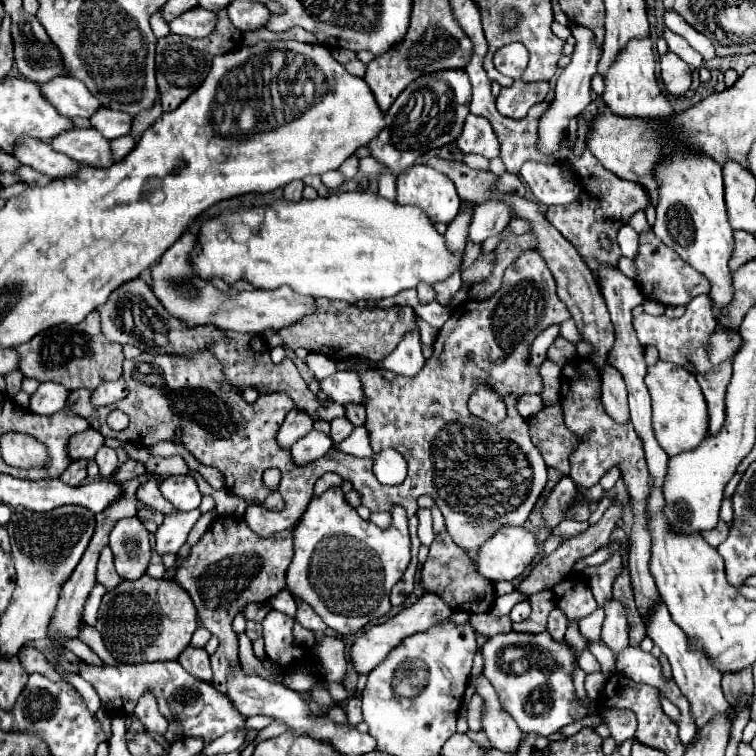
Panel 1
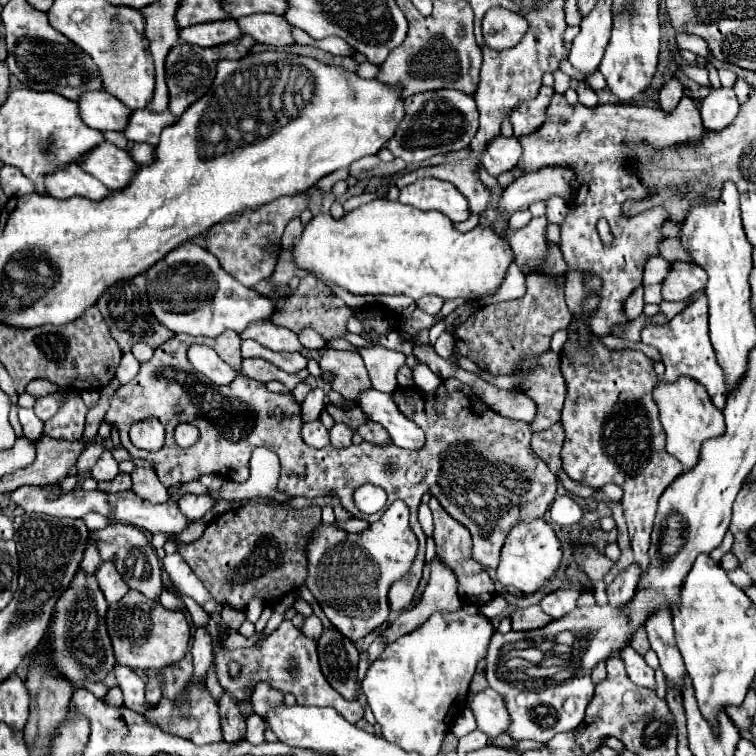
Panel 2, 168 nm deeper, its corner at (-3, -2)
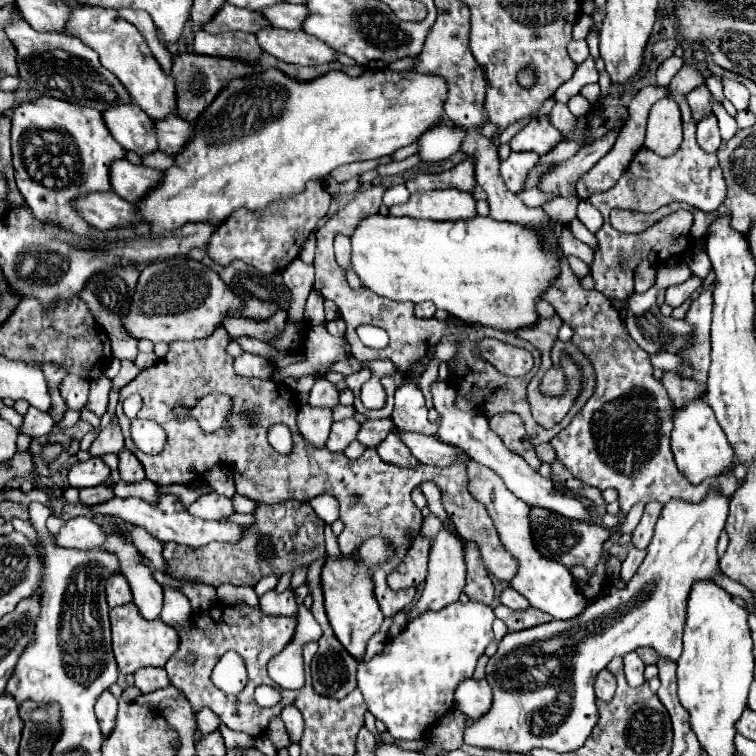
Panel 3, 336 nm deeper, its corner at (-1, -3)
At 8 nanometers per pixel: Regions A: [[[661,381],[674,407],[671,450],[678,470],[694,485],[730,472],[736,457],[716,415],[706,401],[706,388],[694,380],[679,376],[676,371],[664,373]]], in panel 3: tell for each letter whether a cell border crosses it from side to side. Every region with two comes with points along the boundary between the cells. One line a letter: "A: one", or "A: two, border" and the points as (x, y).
A: two, border (704, 398), (702, 396), (695, 397), (681, 407), (674, 407)

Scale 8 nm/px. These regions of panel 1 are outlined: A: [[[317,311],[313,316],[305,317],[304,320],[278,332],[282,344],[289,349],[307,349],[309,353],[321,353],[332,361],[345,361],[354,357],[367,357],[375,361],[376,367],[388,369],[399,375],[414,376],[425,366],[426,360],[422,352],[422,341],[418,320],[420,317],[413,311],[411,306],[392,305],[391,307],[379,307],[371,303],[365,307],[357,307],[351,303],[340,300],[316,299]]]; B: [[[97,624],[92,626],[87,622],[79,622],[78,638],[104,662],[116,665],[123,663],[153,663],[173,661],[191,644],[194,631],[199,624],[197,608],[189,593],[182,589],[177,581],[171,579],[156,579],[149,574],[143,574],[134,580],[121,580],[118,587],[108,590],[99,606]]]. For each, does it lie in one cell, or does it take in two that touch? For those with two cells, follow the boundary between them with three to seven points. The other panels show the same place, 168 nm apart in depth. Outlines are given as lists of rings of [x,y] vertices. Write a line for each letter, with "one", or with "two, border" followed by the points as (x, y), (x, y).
A: two, border (416, 314), (413, 317), (413, 326), (400, 337), (394, 348), (386, 356), (375, 361)
B: two, border (94, 626), (94, 629), (100, 635), (104, 647), (120, 661)

